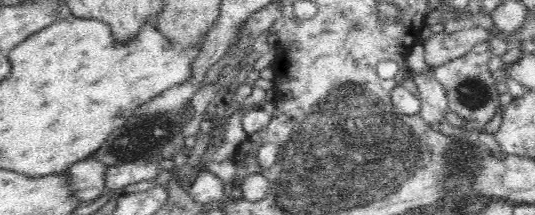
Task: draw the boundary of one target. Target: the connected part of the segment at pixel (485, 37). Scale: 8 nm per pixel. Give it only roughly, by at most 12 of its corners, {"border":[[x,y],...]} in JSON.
{"border":[[483,27],[421,41],[434,68],[460,58],[493,34]]}

